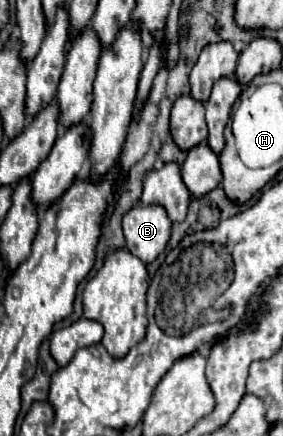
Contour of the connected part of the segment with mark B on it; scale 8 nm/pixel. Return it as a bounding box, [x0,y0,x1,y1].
[122,205,172,265]

